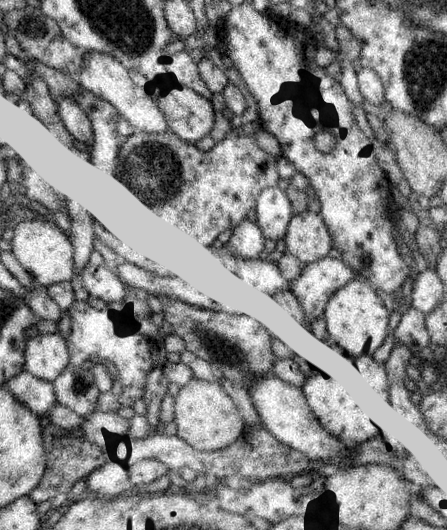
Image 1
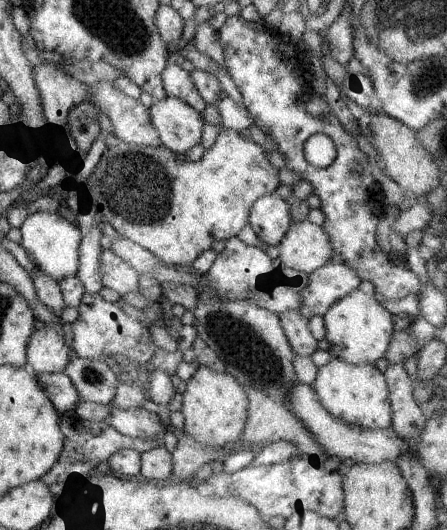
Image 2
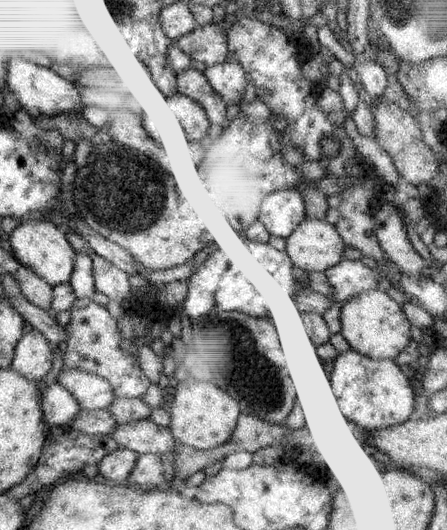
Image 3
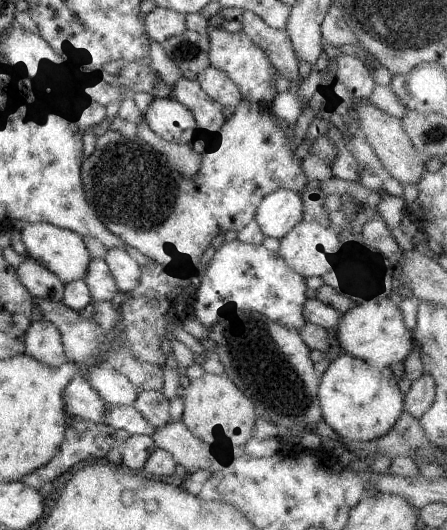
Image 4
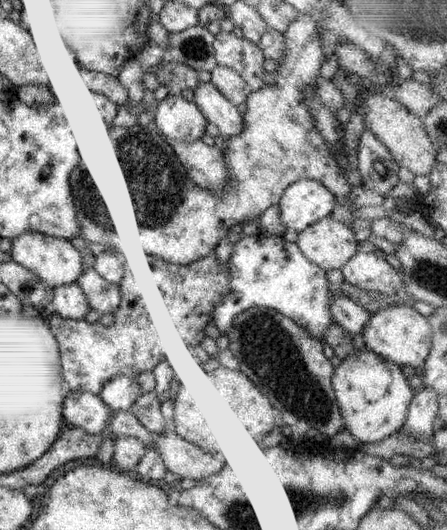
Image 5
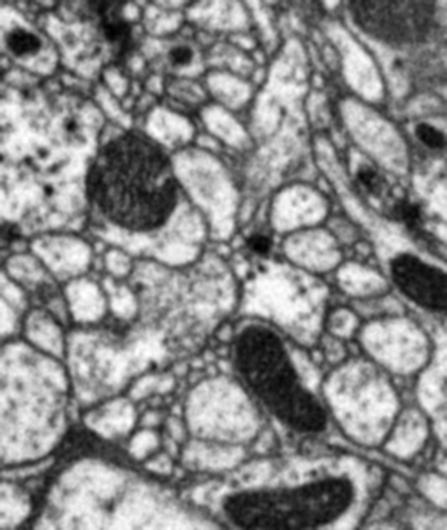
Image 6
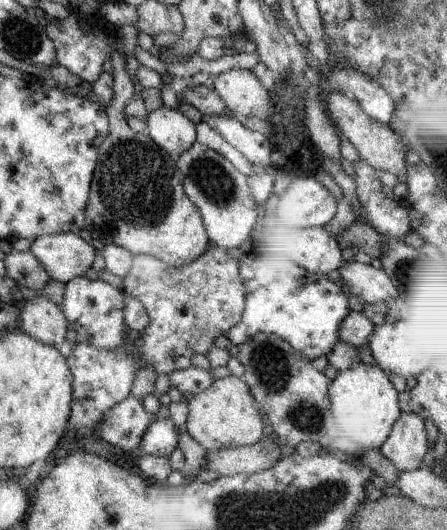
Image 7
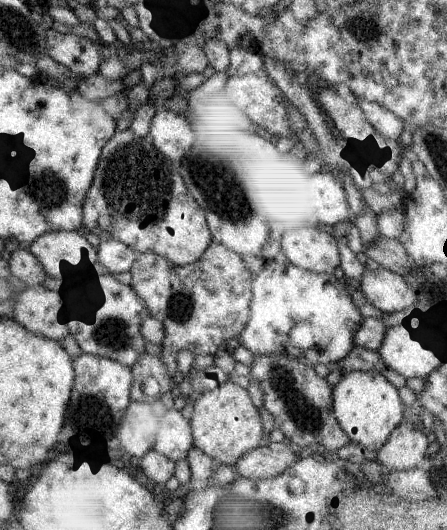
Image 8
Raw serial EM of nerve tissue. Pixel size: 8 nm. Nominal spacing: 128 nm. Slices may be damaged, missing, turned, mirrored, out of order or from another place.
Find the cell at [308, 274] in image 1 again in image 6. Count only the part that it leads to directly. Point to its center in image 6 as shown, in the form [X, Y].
[357, 280]

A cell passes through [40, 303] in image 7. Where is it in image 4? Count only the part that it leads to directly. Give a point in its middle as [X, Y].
[44, 343]

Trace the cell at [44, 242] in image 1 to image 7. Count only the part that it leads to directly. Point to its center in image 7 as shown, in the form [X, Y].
[66, 257]

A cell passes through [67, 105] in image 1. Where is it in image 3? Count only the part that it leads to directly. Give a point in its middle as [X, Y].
[41, 93]

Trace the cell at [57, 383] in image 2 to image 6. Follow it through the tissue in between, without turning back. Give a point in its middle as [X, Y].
[113, 421]

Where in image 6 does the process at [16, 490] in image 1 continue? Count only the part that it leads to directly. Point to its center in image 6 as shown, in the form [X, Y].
[8, 409]

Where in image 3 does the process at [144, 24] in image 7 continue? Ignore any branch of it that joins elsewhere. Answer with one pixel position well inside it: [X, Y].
[176, 21]

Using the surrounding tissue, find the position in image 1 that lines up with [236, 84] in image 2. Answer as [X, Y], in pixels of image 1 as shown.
[244, 75]

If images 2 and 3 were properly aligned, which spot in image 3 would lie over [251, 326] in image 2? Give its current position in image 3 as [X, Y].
[239, 332]

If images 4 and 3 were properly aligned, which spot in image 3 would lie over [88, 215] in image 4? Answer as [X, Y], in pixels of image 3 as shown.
[76, 221]

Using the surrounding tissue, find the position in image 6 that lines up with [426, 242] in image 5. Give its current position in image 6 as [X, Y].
[412, 247]

